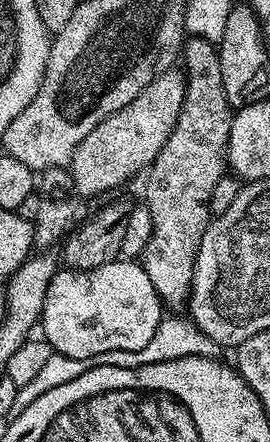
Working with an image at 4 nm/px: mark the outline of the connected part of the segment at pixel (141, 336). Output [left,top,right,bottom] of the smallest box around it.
[39,258,163,362]

